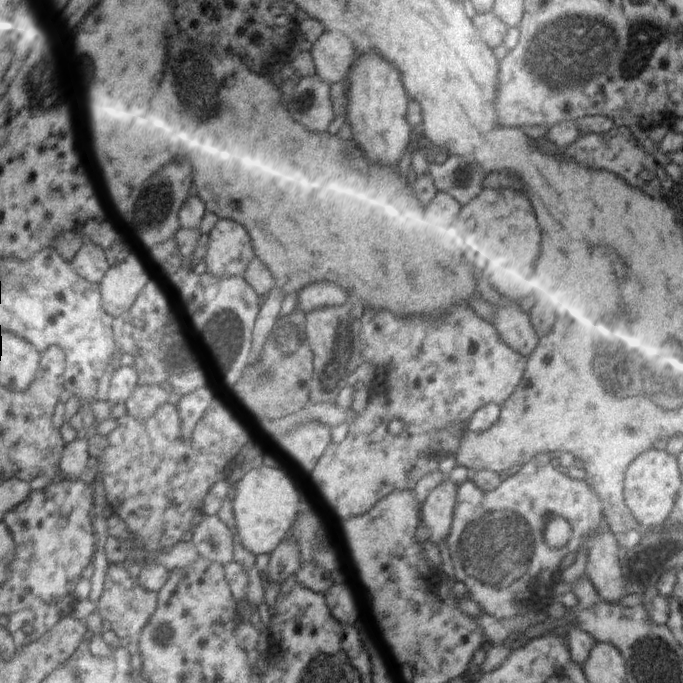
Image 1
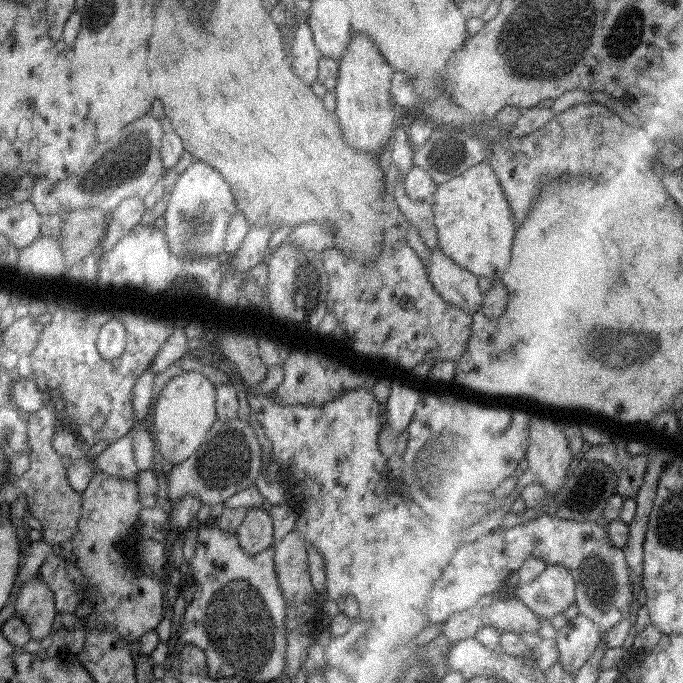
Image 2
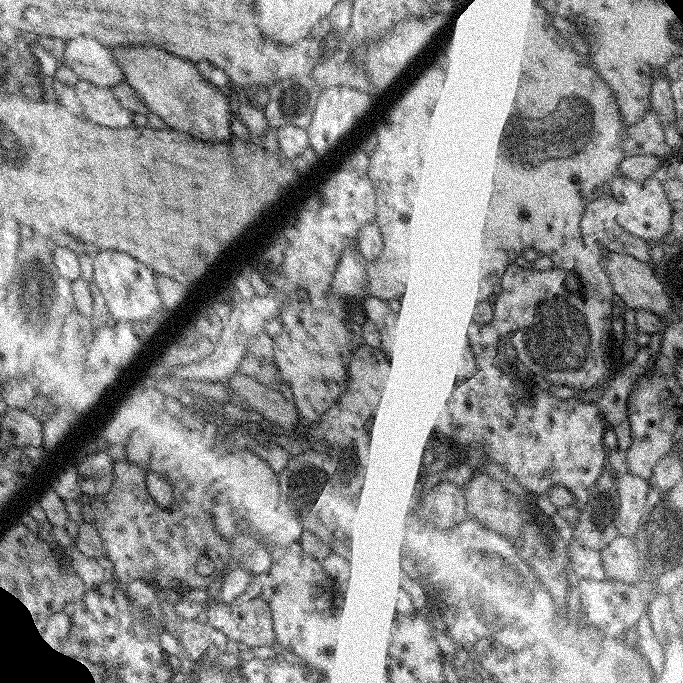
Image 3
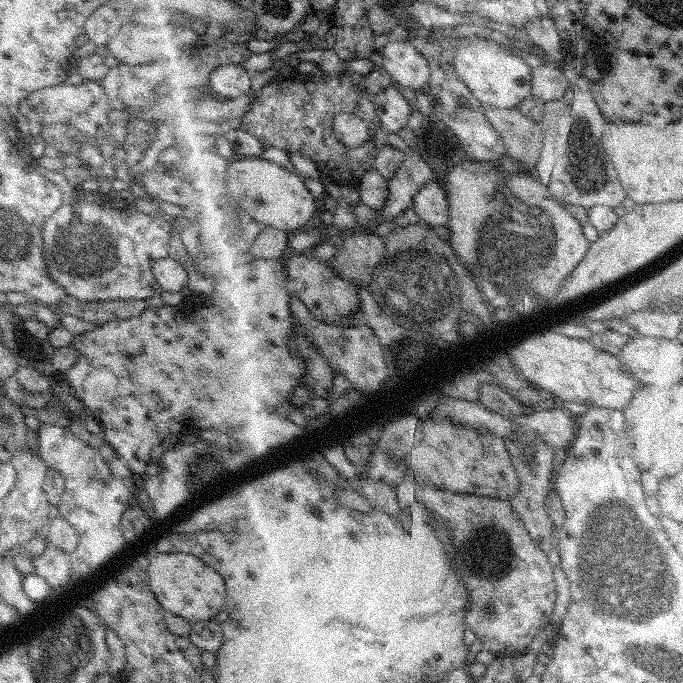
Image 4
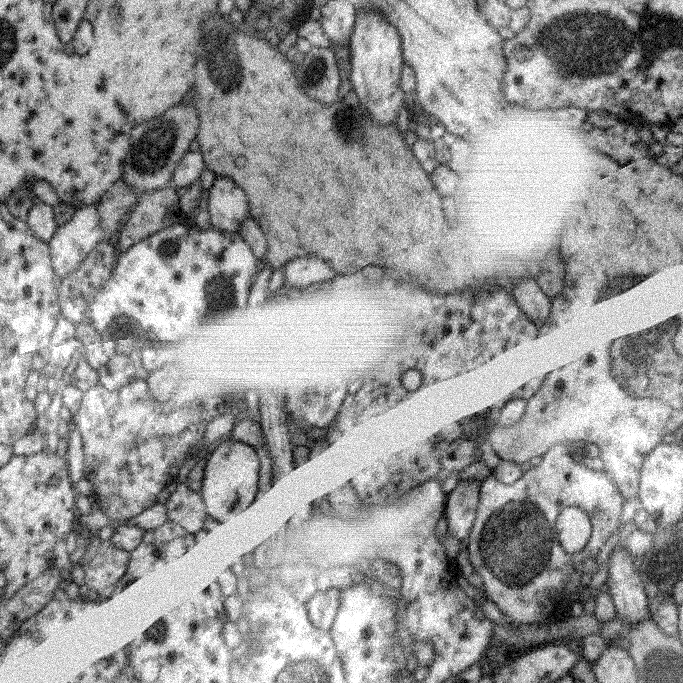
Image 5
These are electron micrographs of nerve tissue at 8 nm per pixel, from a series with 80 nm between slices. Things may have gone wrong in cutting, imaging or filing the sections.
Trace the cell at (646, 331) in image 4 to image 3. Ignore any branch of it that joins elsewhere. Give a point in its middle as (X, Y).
(104, 109)

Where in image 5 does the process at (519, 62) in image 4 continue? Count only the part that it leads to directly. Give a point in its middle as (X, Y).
(74, 241)

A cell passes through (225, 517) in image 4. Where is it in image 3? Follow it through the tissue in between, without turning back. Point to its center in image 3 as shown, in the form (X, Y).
(635, 280)

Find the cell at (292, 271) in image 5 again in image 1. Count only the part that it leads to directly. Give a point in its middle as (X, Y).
(319, 296)

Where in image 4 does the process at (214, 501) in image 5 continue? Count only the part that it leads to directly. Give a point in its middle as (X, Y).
(275, 198)

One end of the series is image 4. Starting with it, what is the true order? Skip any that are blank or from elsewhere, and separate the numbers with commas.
4, 2, 3, 1, 5

